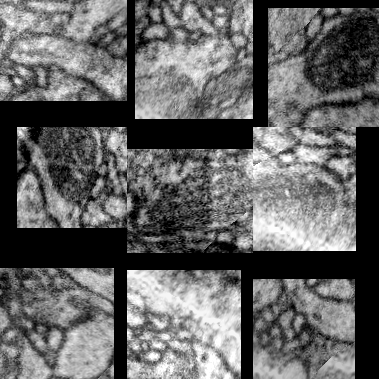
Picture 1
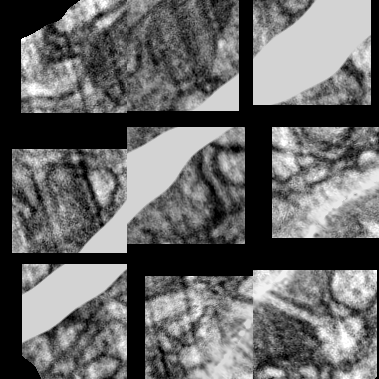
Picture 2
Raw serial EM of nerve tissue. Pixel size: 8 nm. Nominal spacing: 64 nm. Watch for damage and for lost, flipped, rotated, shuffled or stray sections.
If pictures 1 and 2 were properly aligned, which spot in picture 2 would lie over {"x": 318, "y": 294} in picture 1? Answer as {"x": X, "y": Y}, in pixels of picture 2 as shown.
{"x": 195, "y": 311}

